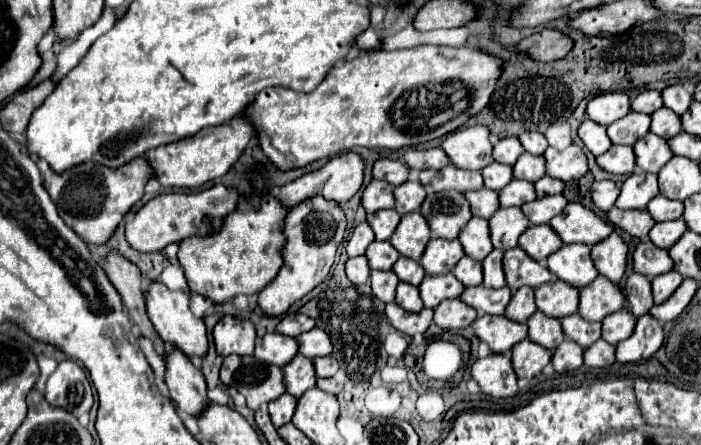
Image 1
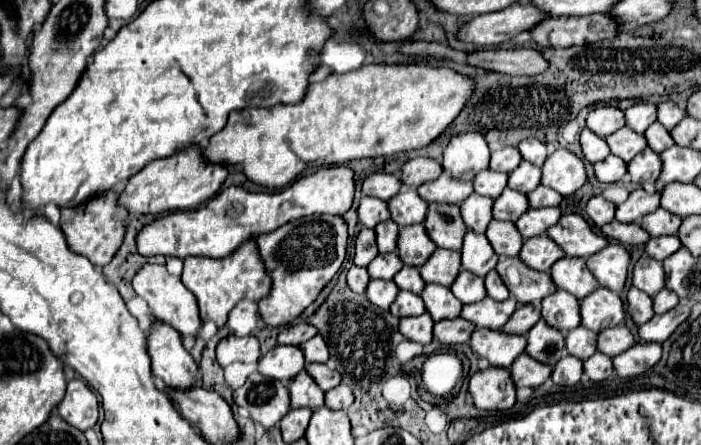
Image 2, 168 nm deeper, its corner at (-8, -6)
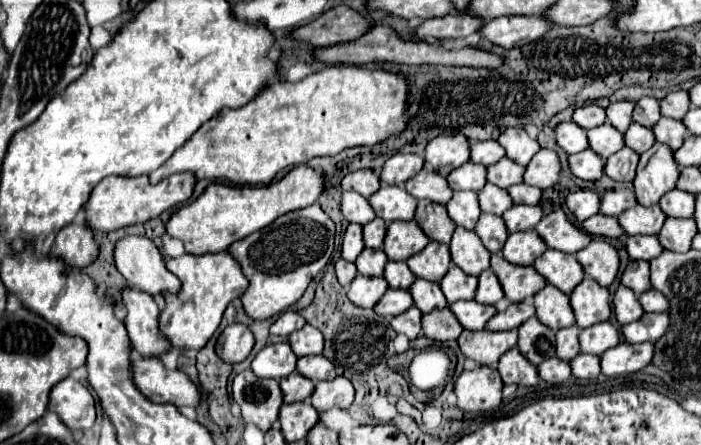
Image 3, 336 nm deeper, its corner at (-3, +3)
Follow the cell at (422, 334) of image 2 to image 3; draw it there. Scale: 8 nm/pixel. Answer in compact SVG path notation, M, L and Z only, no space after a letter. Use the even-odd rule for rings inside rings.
M410 307L410 309L404 311L402 315L392 317L390 325L392 325L392 329L394 329L396 333L406 335L408 339L416 339L416 337L420 335L420 331L422 331L420 319L422 319L422 313L420 313L416 307Z

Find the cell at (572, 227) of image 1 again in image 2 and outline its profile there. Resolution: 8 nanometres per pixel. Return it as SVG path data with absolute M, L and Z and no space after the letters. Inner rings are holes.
M565 214L561 220L547 230L547 236L553 238L559 248L567 256L581 256L587 258L607 246L607 238L595 232L587 220L579 214Z

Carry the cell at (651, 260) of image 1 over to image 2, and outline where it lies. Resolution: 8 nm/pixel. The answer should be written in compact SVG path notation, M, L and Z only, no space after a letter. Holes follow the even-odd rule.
M647 254L639 258L633 268L633 284L645 290L649 296L655 296L665 286L665 270L663 264Z

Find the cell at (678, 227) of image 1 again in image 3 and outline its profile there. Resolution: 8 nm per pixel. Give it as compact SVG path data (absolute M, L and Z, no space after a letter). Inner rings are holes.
M634 235L634 237L626 239L626 251L628 251L630 259L652 261L664 249L660 249L660 243L656 241L654 235Z

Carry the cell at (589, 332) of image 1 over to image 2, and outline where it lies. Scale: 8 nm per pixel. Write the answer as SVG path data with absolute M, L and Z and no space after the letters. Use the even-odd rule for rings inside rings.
M585 326L573 328L567 334L565 342L567 342L567 352L581 360L587 360L597 352L597 334L593 330L587 330Z

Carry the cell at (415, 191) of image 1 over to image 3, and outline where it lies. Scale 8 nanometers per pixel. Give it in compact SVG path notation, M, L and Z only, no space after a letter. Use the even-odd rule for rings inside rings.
M380 187L368 203L372 205L376 217L384 219L386 223L392 221L408 221L414 219L414 209L416 209L416 199L406 193L402 187Z

